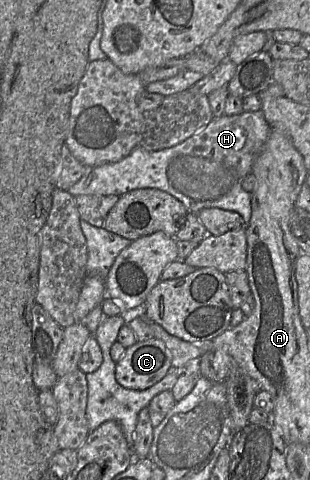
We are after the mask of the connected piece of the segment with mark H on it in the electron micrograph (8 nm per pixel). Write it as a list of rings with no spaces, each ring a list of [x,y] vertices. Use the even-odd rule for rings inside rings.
[[[262,109],[239,115],[223,115],[214,118],[206,127],[173,147],[157,151],[136,147],[120,161],[86,167],[85,174],[68,192],[74,197],[123,196],[135,189],[156,188],[181,201],[188,212],[197,214],[211,207],[235,211],[246,225],[252,213],[251,193],[244,190],[242,181],[252,173],[253,164],[271,130]]]

